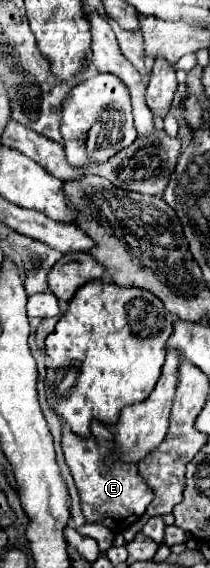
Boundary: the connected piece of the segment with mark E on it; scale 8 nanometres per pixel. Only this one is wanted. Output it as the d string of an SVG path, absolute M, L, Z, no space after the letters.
M101 422L91 424L89 438L79 438L69 430L67 424L63 424L63 454L75 480L85 520L103 524L113 534L121 534L127 526L131 526L145 514L145 508L153 500L153 492L141 480L137 464L119 464L119 460L115 462L115 456L111 456L111 436L111 430Z

